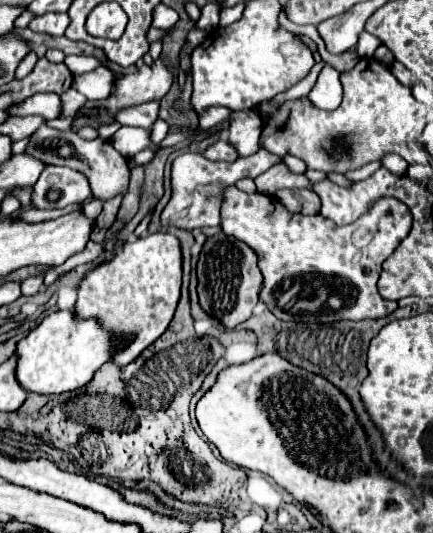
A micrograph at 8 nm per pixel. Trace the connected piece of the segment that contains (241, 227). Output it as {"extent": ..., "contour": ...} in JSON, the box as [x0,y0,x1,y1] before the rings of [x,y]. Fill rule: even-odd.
{"extent":[222,188,412,324],"contour":[[[228,188],[222,204],[224,234],[236,236],[258,254],[258,266],[264,276],[260,300],[276,318],[286,322],[328,324],[392,314],[398,304],[380,298],[376,282],[382,262],[394,254],[410,228],[412,212],[396,198],[372,202],[370,208],[348,226],[338,226],[320,214],[292,214],[274,196],[246,194],[238,188]]]}

